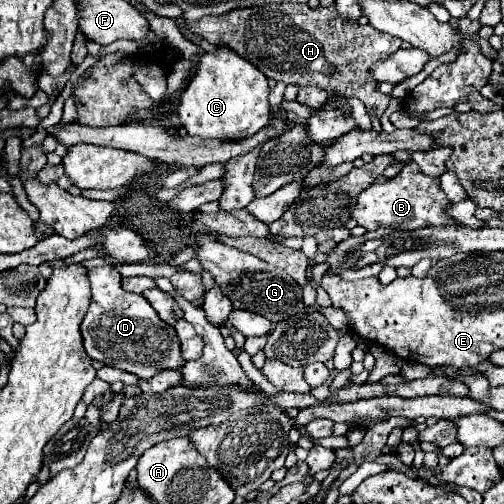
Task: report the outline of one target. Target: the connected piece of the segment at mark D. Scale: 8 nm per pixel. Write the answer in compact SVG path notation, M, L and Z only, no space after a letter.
M112 266L90 268L88 278L92 286L92 304L80 328L86 354L92 360L136 374L142 380L150 380L162 370L180 370L184 366L186 360L182 358L176 330L160 320L142 294L122 290L120 274Z

